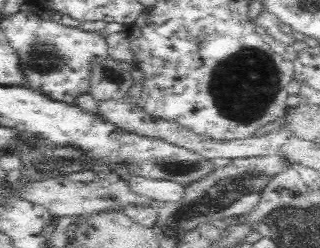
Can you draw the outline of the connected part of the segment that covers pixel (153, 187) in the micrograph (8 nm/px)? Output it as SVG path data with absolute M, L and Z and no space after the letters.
M117 176L116 178L128 182L132 190L144 197L152 198L158 203L182 200L186 195L186 188L181 183L166 181L165 179L143 179L143 177Z

